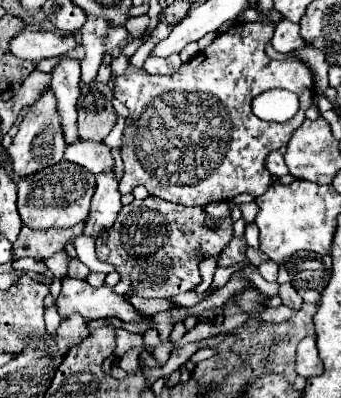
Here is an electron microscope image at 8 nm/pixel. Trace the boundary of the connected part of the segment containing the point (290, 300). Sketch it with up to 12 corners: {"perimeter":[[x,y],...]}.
{"perimeter":[[291,283],[279,287],[283,305],[299,311],[303,299]]}

